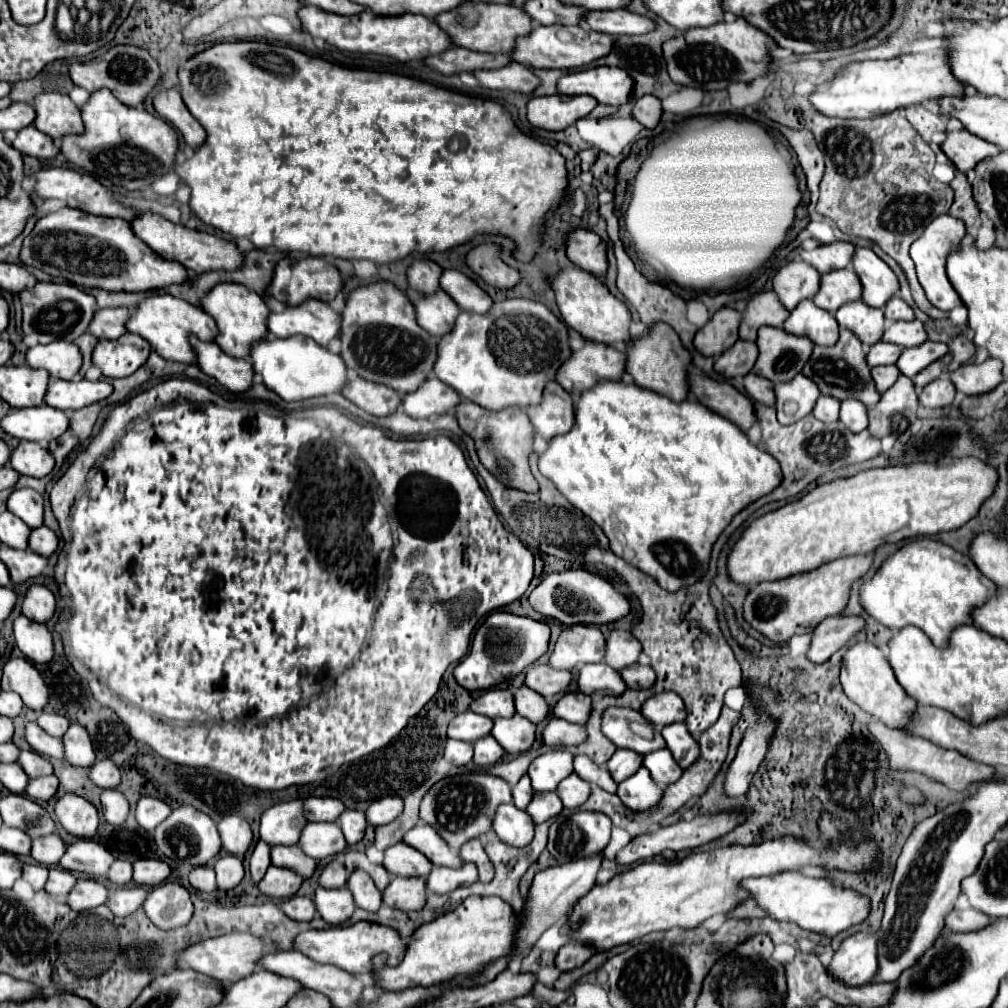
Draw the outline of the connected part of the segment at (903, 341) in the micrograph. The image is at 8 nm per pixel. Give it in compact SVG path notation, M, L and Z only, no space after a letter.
M914 319L914 321L890 321L886 325L882 341L894 343L902 349L904 347L916 347L916 345L926 341L926 331L918 319Z

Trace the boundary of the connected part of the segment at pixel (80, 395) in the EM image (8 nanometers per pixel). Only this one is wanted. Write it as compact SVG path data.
M50 381L44 403L60 409L60 411L74 411L82 409L90 403L106 399L112 393L112 385L106 381Z

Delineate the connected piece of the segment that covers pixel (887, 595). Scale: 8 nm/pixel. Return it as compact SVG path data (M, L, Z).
M922 537L902 545L884 559L876 575L860 585L860 603L878 623L890 629L916 625L934 645L944 647L954 627L972 623L970 609L982 605L994 593L996 585L978 573L978 567L966 555L942 541Z

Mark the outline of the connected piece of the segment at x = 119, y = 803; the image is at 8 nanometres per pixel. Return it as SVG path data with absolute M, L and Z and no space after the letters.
M104 789L102 795L100 795L100 801L102 801L102 811L104 811L104 817L110 825L122 825L128 817L128 801L126 797L118 791L118 789Z

